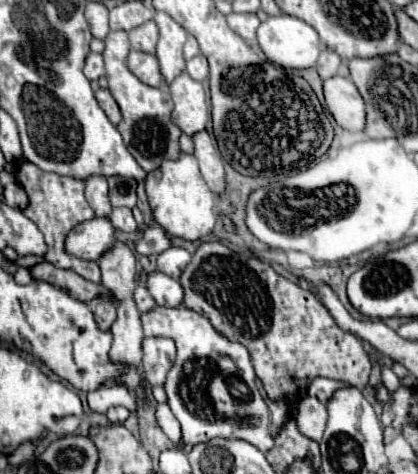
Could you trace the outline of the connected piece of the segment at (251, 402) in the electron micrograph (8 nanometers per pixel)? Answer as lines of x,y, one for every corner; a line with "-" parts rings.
155,306
153,310
149,310
141,316
141,322
143,322
145,336
167,336
177,346
177,356
175,356
173,368
167,374
163,388
167,394
167,404
181,424
185,444
201,444
201,442
209,442
213,438
237,438
237,440
245,440
245,442
257,446
257,450
261,450
261,452
267,452
273,446
271,416
269,416
263,396
259,394
251,358
243,344
227,340
225,336
215,332
215,328
209,324
207,318
203,318
201,314
187,310
187,308

